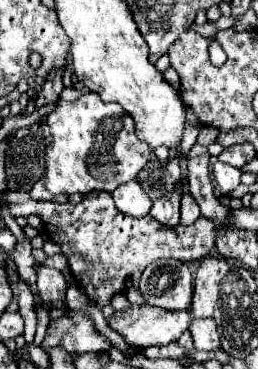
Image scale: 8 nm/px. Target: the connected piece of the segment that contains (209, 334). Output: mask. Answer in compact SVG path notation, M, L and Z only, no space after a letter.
M206 318L206 320L192 320L190 324L190 332L192 332L192 340L194 340L194 348L196 350L216 350L220 340L218 340L218 330L214 320Z

